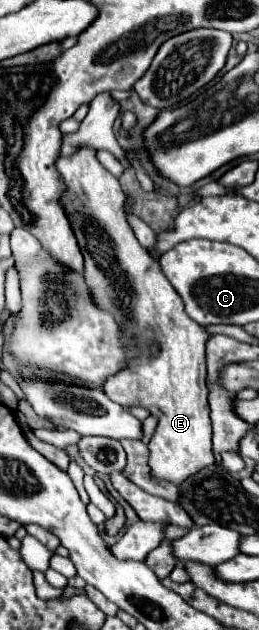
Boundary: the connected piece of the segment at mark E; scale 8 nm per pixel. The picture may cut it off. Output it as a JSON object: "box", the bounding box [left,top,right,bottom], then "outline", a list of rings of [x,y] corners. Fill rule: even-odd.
{"box":[55,148,215,486],"outline":[[[83,148],[79,156],[59,158],[55,164],[57,172],[63,178],[65,190],[61,196],[61,206],[71,222],[71,230],[79,242],[81,254],[85,258],[85,282],[89,286],[91,298],[97,308],[109,312],[119,326],[123,326],[123,342],[125,342],[125,366],[117,374],[109,376],[103,384],[103,390],[111,400],[121,404],[123,408],[141,406],[149,410],[151,416],[157,418],[155,434],[149,442],[149,466],[151,476],[157,480],[171,482],[181,486],[187,478],[195,476],[199,470],[213,466],[215,456],[211,448],[211,420],[209,420],[209,402],[207,402],[207,364],[205,364],[205,342],[209,340],[209,332],[195,324],[183,308],[179,294],[171,288],[169,280],[159,268],[159,262],[151,258],[151,254],[135,240],[131,226],[125,220],[125,194],[119,186],[119,180],[109,174],[95,158],[95,150]],[[151,344],[157,344],[157,352],[151,350]]]}

